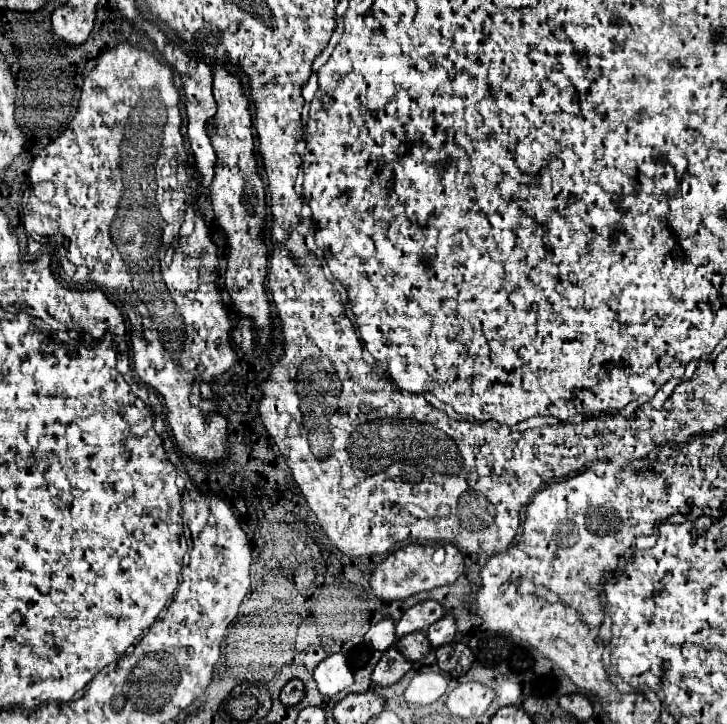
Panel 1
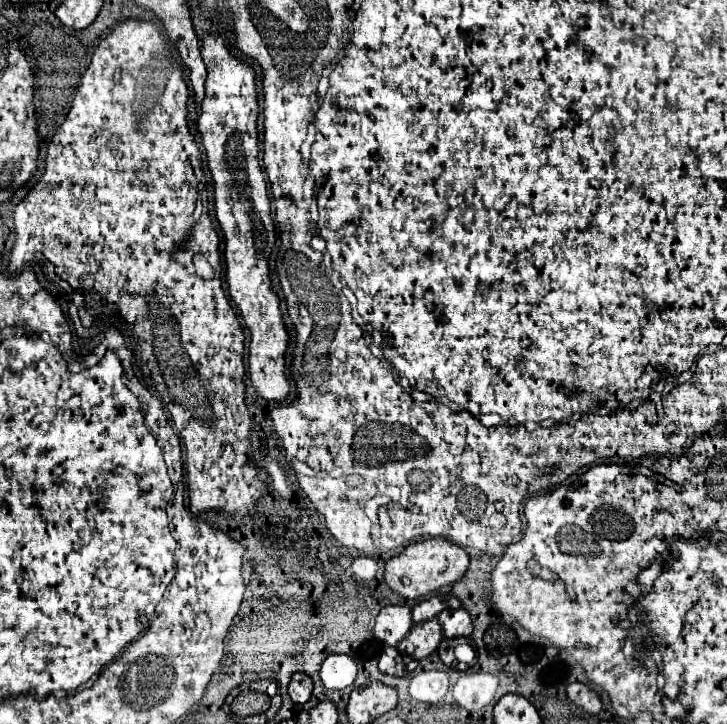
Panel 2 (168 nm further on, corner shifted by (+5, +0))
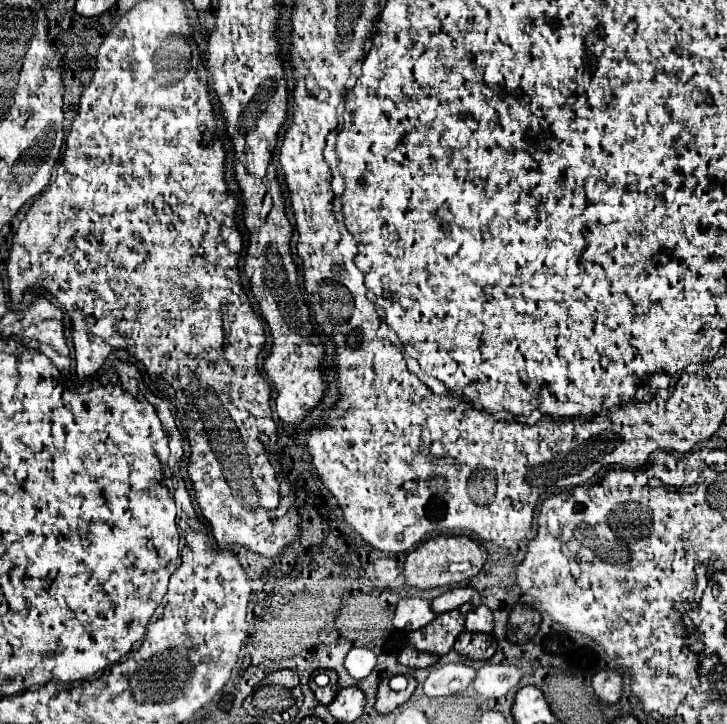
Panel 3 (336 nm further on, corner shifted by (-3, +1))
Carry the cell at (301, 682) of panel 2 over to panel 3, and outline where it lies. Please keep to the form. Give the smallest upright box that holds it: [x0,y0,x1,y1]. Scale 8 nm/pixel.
[310,671,338,705]

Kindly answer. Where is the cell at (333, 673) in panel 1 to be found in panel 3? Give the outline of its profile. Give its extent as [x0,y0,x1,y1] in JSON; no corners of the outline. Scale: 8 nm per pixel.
[344,647,376,681]

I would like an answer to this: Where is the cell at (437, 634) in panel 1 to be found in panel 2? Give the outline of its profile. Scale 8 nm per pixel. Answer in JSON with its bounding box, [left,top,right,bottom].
[438,608,474,638]

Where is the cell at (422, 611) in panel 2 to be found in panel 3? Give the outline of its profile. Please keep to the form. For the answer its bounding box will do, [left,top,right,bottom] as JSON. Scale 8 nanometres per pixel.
[430,587,474,613]

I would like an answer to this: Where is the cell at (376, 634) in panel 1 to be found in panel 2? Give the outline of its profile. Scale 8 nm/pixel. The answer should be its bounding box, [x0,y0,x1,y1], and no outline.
[374,604,414,646]

